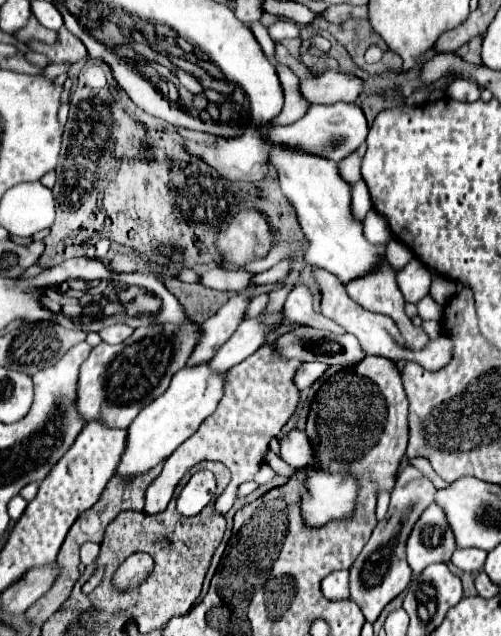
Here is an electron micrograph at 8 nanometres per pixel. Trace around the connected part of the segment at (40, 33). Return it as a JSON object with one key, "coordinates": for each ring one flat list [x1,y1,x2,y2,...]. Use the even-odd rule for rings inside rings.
{"coordinates":[[31,17,31,19,29,19,29,25,27,25,23,31,19,31,17,37,19,37,21,43,25,43,27,39,39,39,39,41,45,41,45,43,53,43,53,41,57,39,57,33,41,27,41,25,35,21,35,17]]}

